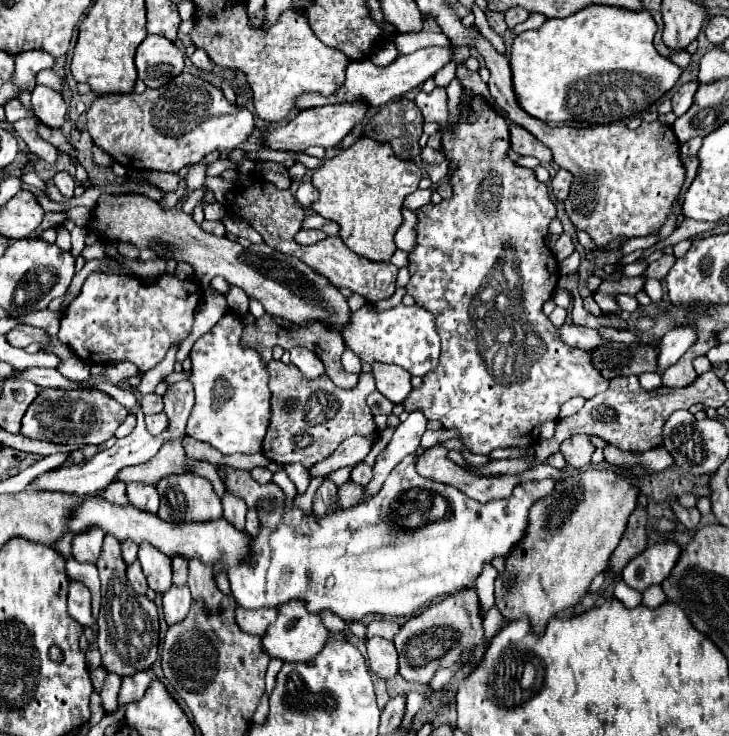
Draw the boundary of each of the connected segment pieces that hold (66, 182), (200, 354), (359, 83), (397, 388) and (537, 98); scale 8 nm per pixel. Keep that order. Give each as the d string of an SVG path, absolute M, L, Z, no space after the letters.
M56 172L54 184L56 184L56 188L58 188L66 198L72 198L72 192L74 192L76 182L74 182L74 178L72 178L68 172Z
M226 312L220 322L196 340L192 358L192 376L196 404L192 408L186 434L208 442L222 454L256 454L262 452L262 440L270 424L270 390L268 374L254 348L242 348L242 320L236 312Z
M450 42L448 46L432 46L432 48L422 48L416 50L412 54L400 54L400 58L396 58L396 62L392 62L392 66L376 66L370 60L354 60L348 64L346 70L346 82L340 88L340 94L334 94L332 98L320 98L320 94L306 94L304 98L300 98L300 102L296 102L296 108L306 110L306 108L314 108L314 106L324 106L324 104L336 104L336 102L350 102L356 98L366 100L370 106L384 106L394 98L400 98L402 94L422 86L428 78L434 78L434 74L438 70L442 70L446 64L450 64L454 60L454 44Z
M374 362L372 364L372 374L376 378L378 392L382 392L394 404L402 402L408 396L408 392L412 390L412 384L410 384L412 376L400 366Z
M592 4L568 18L550 18L538 30L528 30L516 36L512 46L512 80L520 106L542 122L562 124L570 120L588 124L612 124L628 120L634 114L648 110L660 100L682 76L682 68L670 58L664 58L654 48L658 26L646 10L632 12L620 6Z

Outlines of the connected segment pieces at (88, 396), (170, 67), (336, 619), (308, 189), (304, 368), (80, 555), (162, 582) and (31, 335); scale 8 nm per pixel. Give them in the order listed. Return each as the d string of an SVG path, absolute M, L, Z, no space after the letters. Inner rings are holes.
M96 388L62 394L38 394L24 414L22 434L54 444L104 444L114 436L116 428L126 420L126 416L128 410L122 404L118 404L110 394ZM64 396L72 396L72 404L56 404L62 402Z
M150 34L138 46L136 70L148 88L160 88L184 70L184 54L172 40Z
M322 610L320 616L322 616L322 622L328 626L328 630L332 630L332 632L344 632L346 630L346 622L338 614L334 614L330 610Z
M302 182L300 188L298 188L298 192L296 192L296 200L298 200L302 206L312 206L318 196L320 196L318 190L316 190L310 182Z
M292 348L292 364L304 374L304 378L312 380L312 378L320 378L322 374L326 374L324 364L320 362L320 358L316 358L316 354L312 354L306 348Z
M94 526L74 536L72 554L78 562L96 562L96 558L100 558L102 542L104 542L104 530Z
M144 542L140 546L138 560L140 560L142 570L146 574L148 586L154 592L170 590L170 586L172 586L172 560L166 554L162 554L160 550L156 550L154 546Z
M20 324L14 330L10 330L6 334L6 338L16 348L26 348L28 344L36 342L36 344L40 344L42 350L48 350L52 344L52 338L44 328L34 328L34 326L26 326L26 324Z

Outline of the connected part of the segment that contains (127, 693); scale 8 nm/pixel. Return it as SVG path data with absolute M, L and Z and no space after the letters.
M152 668L142 670L140 674L132 674L132 676L128 676L128 678L122 678L122 688L120 688L118 702L120 702L120 704L128 704L128 702L134 702L134 700L142 698L154 678L156 678L156 676L154 676Z

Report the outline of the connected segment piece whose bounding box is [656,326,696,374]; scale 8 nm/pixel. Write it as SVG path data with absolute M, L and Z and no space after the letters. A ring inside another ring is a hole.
M680 326L680 328L668 332L658 346L656 372L664 374L670 366L674 366L680 360L680 356L692 346L694 340L696 340L696 334L688 326Z

